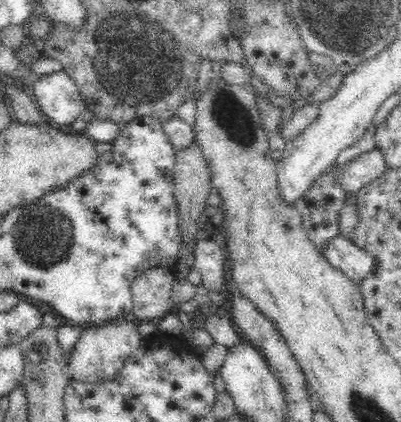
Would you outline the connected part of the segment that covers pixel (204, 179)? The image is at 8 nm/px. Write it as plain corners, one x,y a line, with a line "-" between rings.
194,136
192,144
188,144
186,148
175,152
174,196
178,207
178,226
183,238
183,245
172,269
174,273
177,274
177,278
182,280
186,279
188,268
195,266
195,251
192,250
195,250
194,236
196,236
196,226
198,226
198,220
200,220
202,210
204,210
204,206
206,206
206,198
210,196
210,193
211,179
207,160

